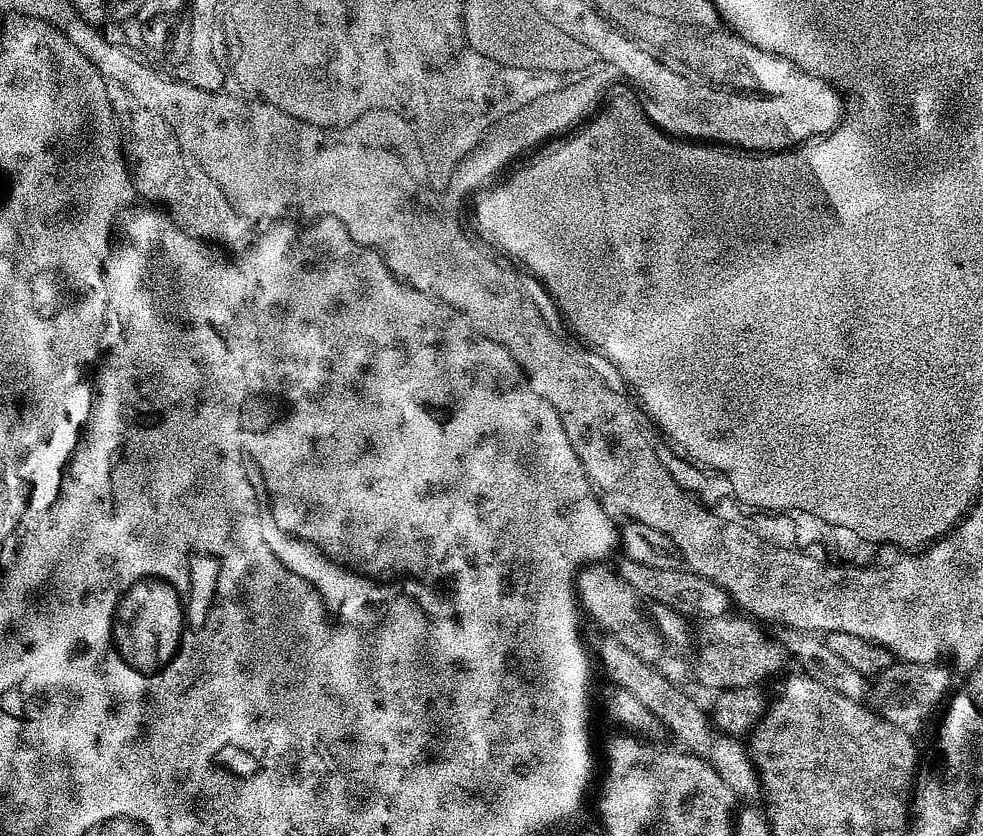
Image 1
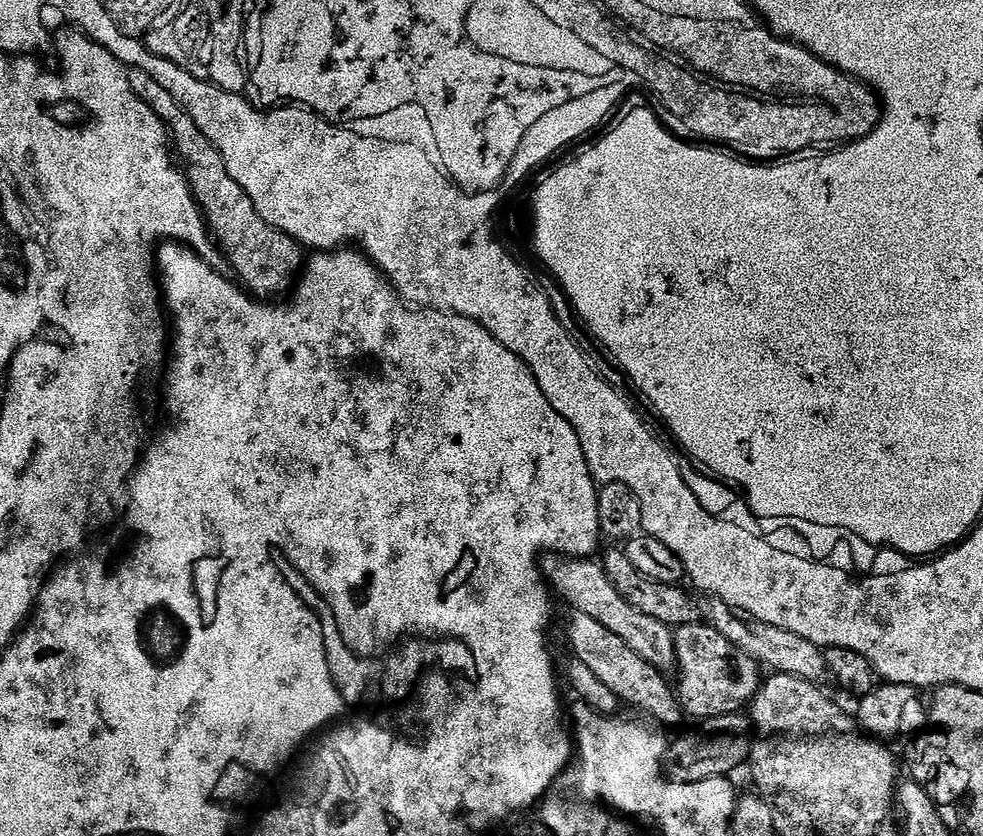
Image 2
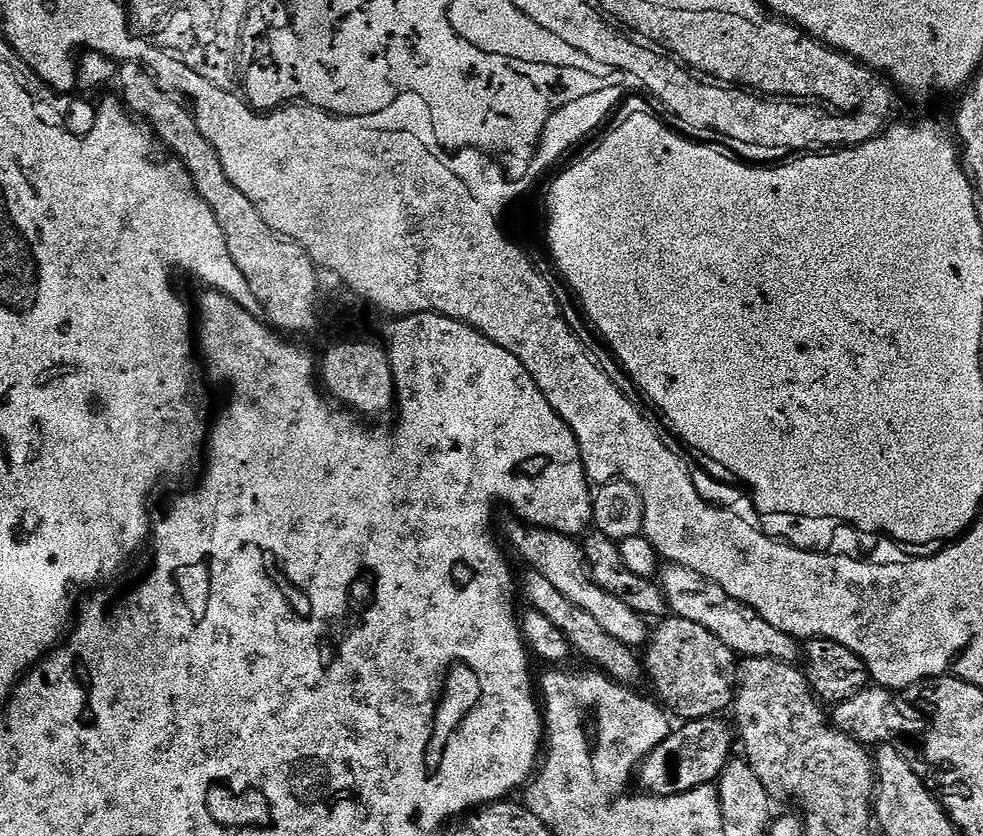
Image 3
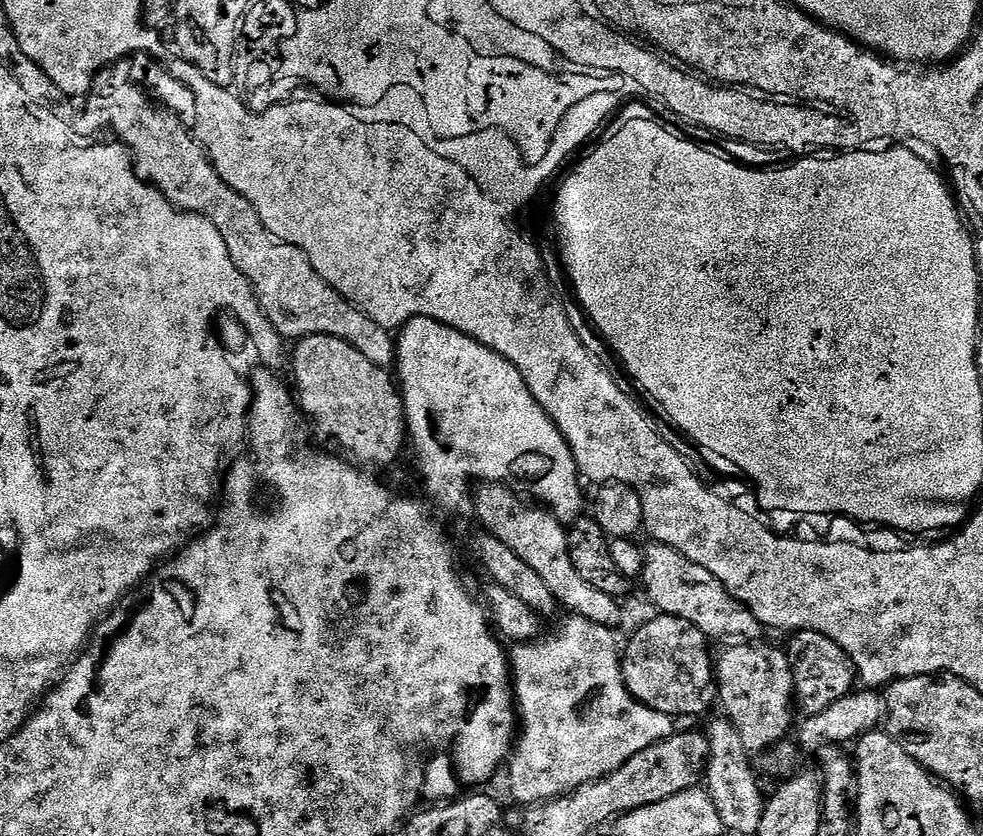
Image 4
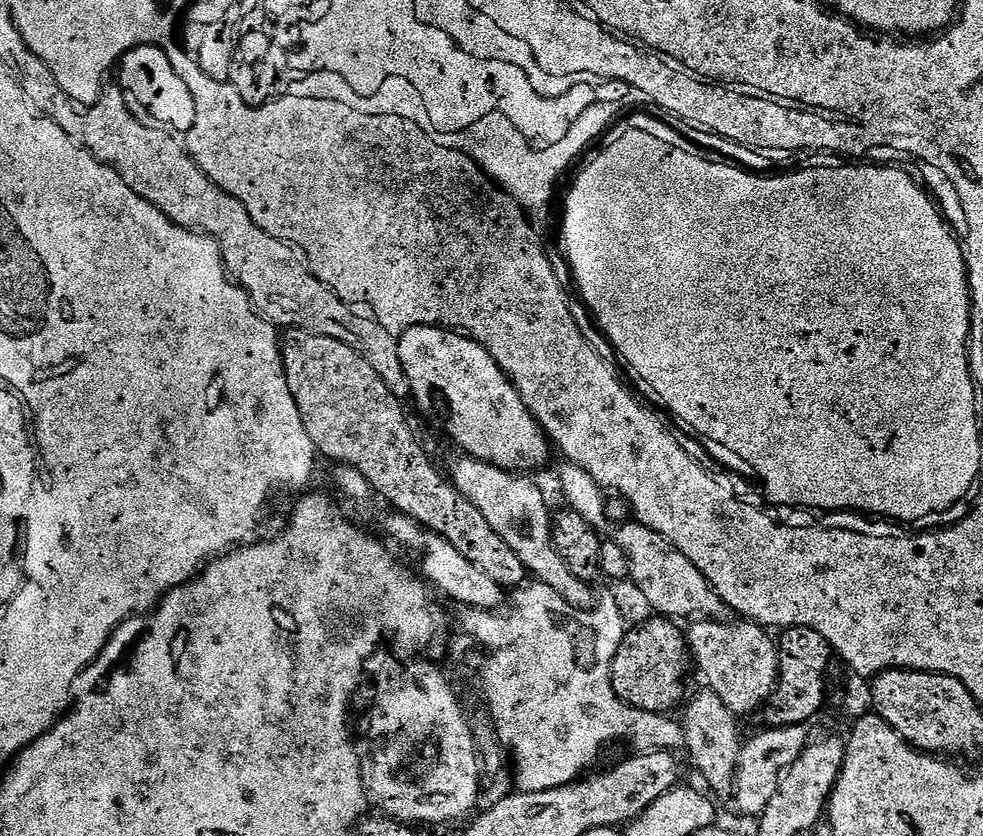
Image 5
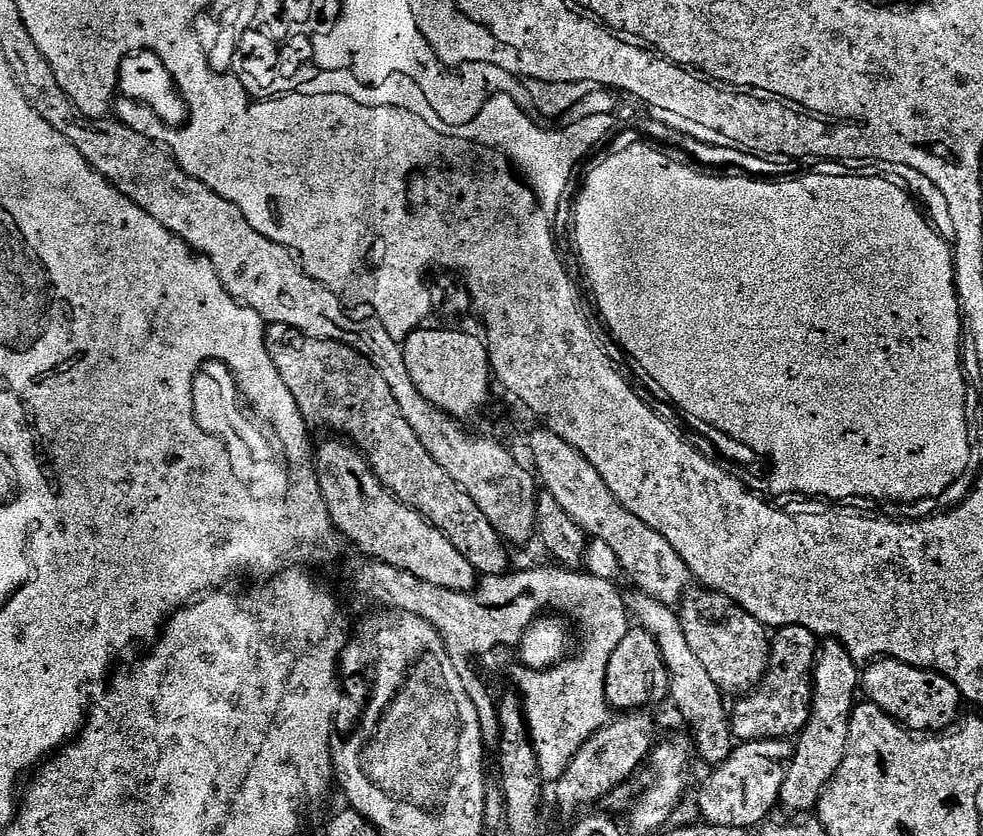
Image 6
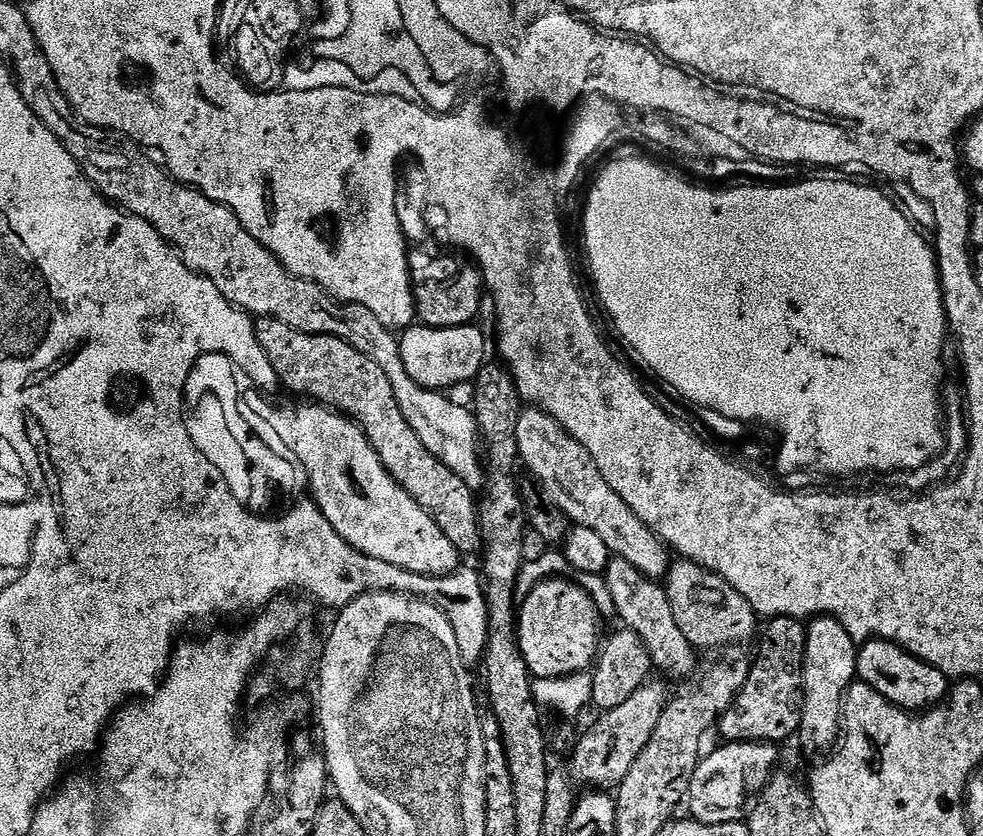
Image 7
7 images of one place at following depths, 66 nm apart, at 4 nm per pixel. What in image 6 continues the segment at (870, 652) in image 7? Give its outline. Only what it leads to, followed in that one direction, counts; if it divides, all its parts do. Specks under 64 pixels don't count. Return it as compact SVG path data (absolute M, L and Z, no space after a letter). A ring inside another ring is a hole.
M873 659L863 669L862 692L871 703L913 734L939 734L951 728L961 715L962 697L954 682L931 668L915 668L897 660Z

